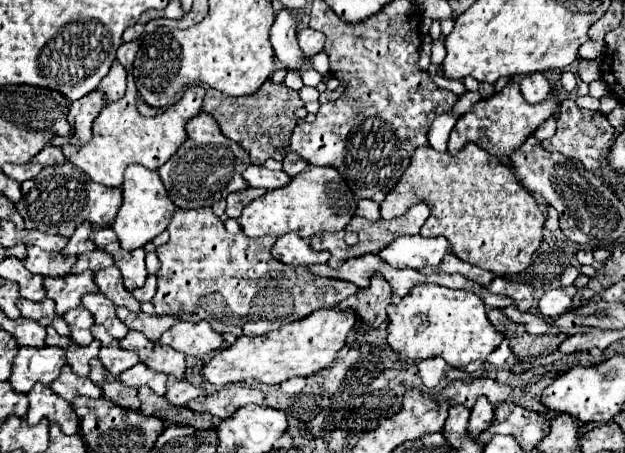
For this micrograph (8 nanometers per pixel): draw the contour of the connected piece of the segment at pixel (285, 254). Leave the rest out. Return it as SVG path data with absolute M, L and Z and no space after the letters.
M284 234L276 240L272 246L272 256L284 264L290 266L310 266L318 262L328 262L330 254L326 250L316 252L310 248L308 242L304 242L298 234Z

